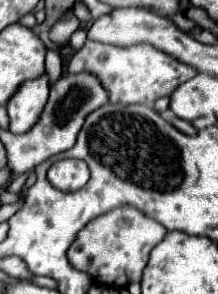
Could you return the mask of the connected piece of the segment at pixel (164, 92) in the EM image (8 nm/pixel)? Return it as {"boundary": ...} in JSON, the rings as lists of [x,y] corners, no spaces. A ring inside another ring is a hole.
{"boundary":[[[87,40],[83,48],[71,58],[67,70],[71,74],[87,70],[99,76],[99,80],[109,92],[111,104],[147,104],[147,106],[155,104],[155,100],[161,96],[171,96],[175,86],[191,80],[197,74],[191,66],[175,60],[165,52],[159,52],[149,44],[123,48],[92,40]]]}

